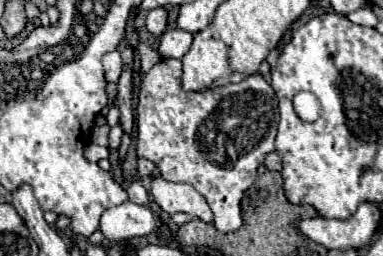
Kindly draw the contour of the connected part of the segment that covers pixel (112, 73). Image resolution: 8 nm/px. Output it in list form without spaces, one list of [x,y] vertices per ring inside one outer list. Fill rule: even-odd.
[[[115,50],[115,52],[109,52],[109,54],[105,54],[105,56],[103,56],[105,78],[107,78],[109,82],[117,82],[117,80],[119,80],[121,66],[123,66],[123,62],[121,62],[121,56],[119,56],[119,52],[117,52],[117,50]]]

